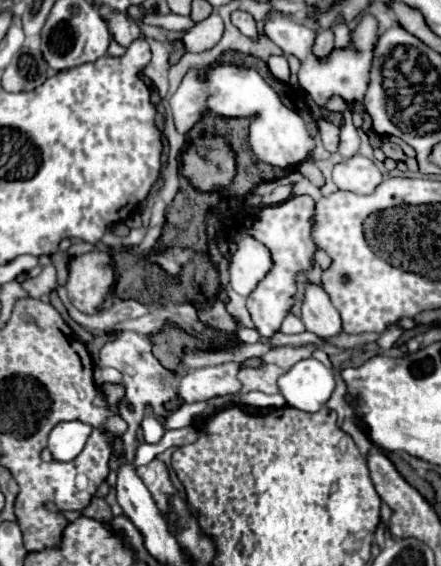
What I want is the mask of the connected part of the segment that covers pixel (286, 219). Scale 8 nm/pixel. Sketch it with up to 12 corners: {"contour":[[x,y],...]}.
{"contour":[[315,201],[261,207],[247,233],[273,267],[247,297],[261,337],[295,303],[295,277],[313,269]]}

